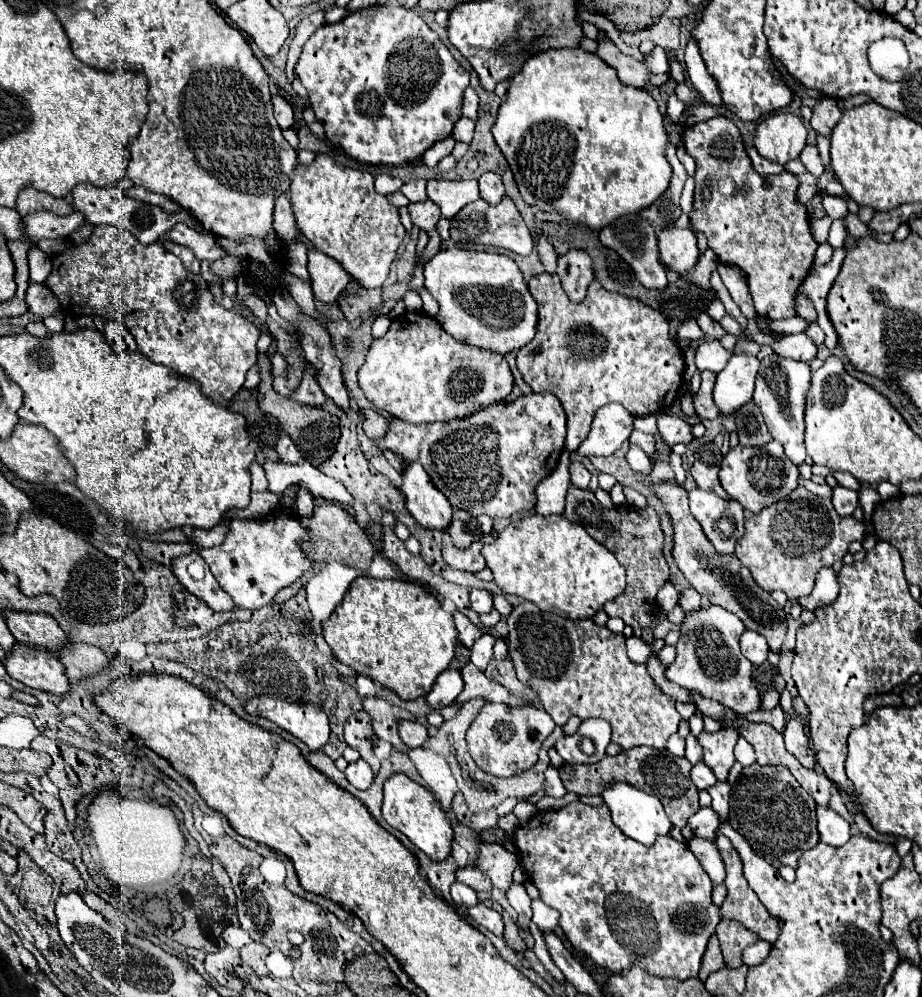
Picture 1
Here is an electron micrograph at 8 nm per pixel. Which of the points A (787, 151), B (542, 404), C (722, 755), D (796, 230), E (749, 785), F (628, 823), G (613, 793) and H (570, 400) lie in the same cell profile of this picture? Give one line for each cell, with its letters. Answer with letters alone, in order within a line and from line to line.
A
B
C
D
E
F G
H

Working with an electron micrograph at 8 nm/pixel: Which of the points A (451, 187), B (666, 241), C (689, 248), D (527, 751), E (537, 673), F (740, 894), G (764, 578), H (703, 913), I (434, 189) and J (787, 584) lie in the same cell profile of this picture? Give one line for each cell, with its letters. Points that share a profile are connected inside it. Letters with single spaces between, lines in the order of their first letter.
A I
B C
D
E
F
G J
H

